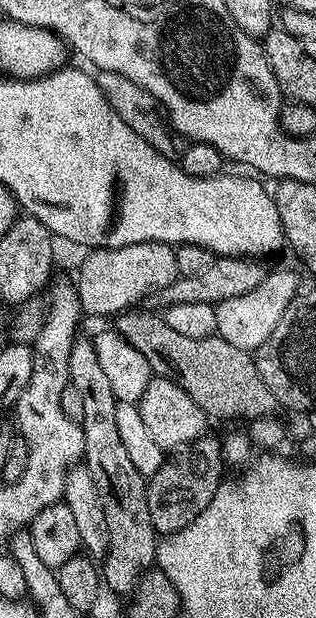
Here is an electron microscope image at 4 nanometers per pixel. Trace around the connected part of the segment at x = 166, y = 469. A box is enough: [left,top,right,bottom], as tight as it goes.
[145,436,225,536]

